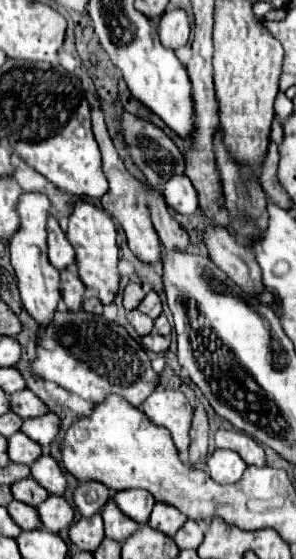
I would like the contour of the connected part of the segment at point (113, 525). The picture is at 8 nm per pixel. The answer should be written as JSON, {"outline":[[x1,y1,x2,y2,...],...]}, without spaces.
{"outline":[[110,499,106,503,106,507,102,509,102,519,104,519,104,527,106,527,106,537,116,539,116,541,124,541,128,539,128,535,132,535,132,531,136,531,136,527,140,527,136,521,128,519,114,503,114,499]]}

